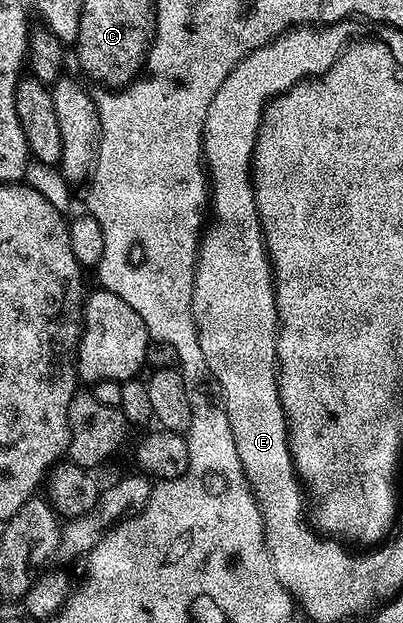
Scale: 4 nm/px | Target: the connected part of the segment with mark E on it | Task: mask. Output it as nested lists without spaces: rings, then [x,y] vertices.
[[[293,25],[281,30],[267,43],[249,51],[238,61],[238,65],[234,65],[234,69],[230,69],[226,81],[222,81],[222,85],[218,85],[212,94],[204,122],[202,159],[210,180],[212,224],[209,227],[207,224],[199,236],[192,276],[192,320],[196,323],[196,336],[202,349],[204,366],[209,376],[213,380],[216,378],[220,386],[219,398],[230,421],[230,433],[234,433],[238,461],[242,461],[246,481],[256,498],[256,504],[260,506],[260,512],[264,514],[264,535],[270,535],[270,541],[274,535],[288,535],[288,531],[298,525],[296,514],[304,511],[306,499],[302,494],[296,466],[292,463],[292,449],[288,446],[288,422],[280,400],[276,357],[276,288],[272,265],[264,246],[264,230],[260,228],[260,218],[254,210],[248,159],[250,163],[250,152],[257,146],[260,119],[264,116],[268,100],[283,96],[285,91],[292,90],[306,78],[321,75],[333,61],[332,31],[327,31],[324,25]]]

